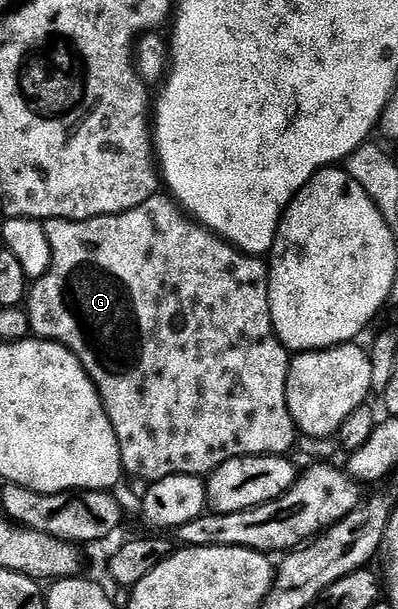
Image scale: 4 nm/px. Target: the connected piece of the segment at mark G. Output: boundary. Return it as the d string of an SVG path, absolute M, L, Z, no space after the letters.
M166 194L148 197L143 204L115 216L97 216L91 220L45 221L48 242L52 246L50 269L33 281L24 305L30 315L30 330L37 339L63 344L82 363L102 399L104 410L120 442L122 467L145 482L176 474L205 477L224 462L241 456L286 456L294 444L296 429L288 410L286 383L291 353L280 342L272 326L270 313L270 269L265 259L250 256L221 240L215 232L190 219Z

